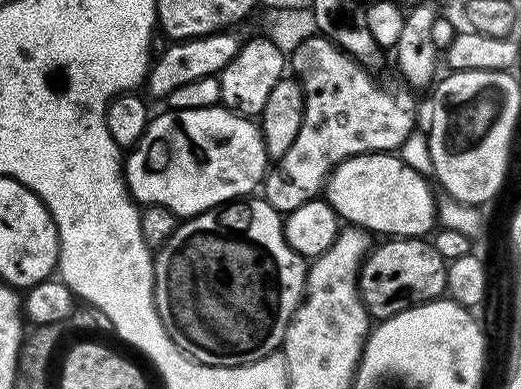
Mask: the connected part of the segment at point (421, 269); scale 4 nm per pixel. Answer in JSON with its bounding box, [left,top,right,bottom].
[358,238,446,321]

